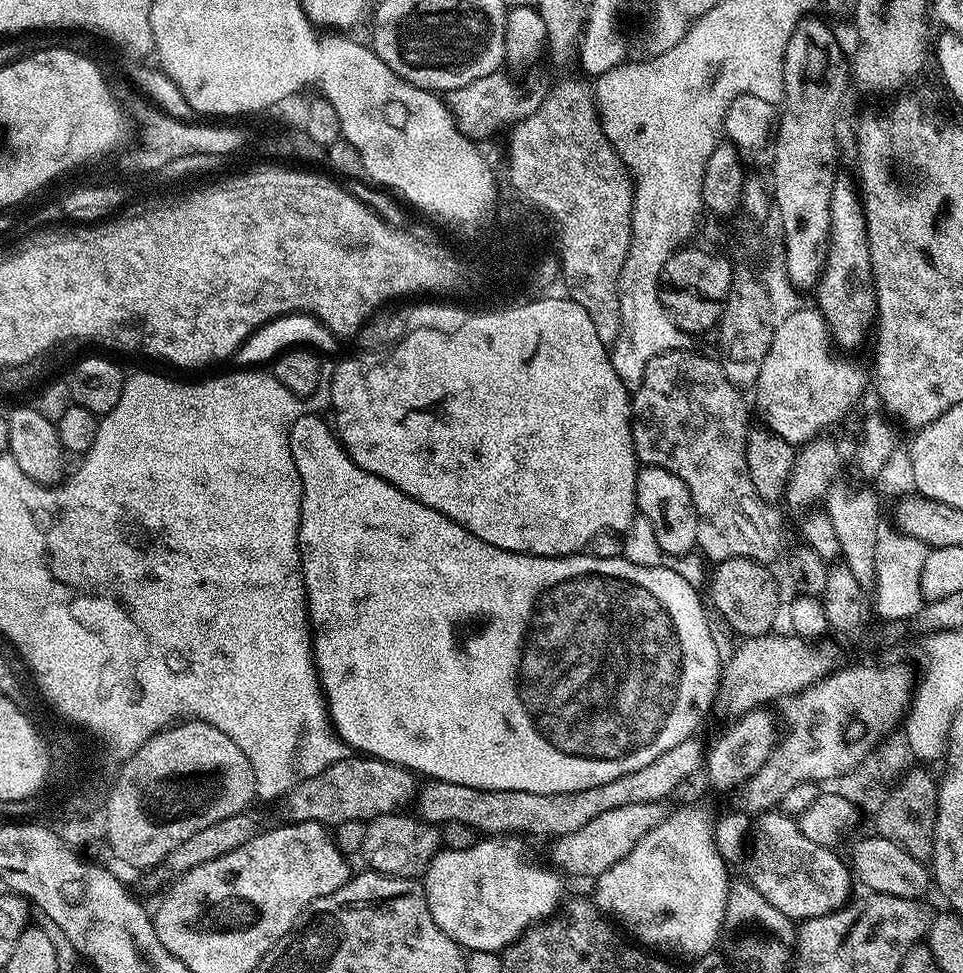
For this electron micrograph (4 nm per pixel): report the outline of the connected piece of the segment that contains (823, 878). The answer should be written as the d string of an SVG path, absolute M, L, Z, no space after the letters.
M779 810L762 812L755 817L750 833L750 851L746 857L748 873L746 879L748 883L770 902L770 906L775 906L786 914L786 918L793 922L803 922L810 918L819 916L829 916L832 912L839 912L853 899L852 884L854 885L854 874L849 865L840 858L839 851L818 846L818 842L810 842L800 832L800 825L791 816L784 815Z

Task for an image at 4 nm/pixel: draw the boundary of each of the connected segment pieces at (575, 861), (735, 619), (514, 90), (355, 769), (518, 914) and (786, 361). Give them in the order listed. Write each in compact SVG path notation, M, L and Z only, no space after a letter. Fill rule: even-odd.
M638 802L634 806L618 806L614 810L606 810L606 814L598 814L598 818L586 822L580 830L574 830L565 836L557 836L551 841L552 860L561 873L573 872L576 876L589 876L595 878L601 876L614 862L622 862L634 846L654 826L662 823L666 815L666 808L663 803L647 804Z
M726 558L715 565L708 592L716 603L716 612L740 638L771 633L780 612L780 588L772 577L772 568L750 558Z
M503 71L491 72L486 74L486 78L478 78L478 82L470 82L458 90L447 93L448 110L456 119L456 127L469 140L481 142L480 140L486 139L487 136L494 135L499 128L507 129L515 125L534 110L538 110L538 106L543 102L546 84L542 81L532 80L523 88L504 75Z
M349 754L344 760L334 762L322 774L314 774L314 778L306 778L295 784L290 791L279 801L278 807L284 811L285 821L301 824L302 822L314 822L325 826L335 826L342 822L354 822L355 820L369 821L379 816L385 816L391 812L400 812L413 803L418 796L418 784L416 788L417 773L410 768L403 768L401 764L391 764L385 760L378 760L375 756L363 754Z
M516 834L488 836L487 838L477 839L476 844L470 846L470 850L442 850L434 859L432 859L430 866L424 871L422 883L424 885L424 893L426 894L426 902L430 906L430 914L434 918L434 922L438 922L438 926L442 931L445 932L451 940L468 952L486 950L487 952L494 952L497 954L503 953L505 948L511 946L512 943L515 942L518 937L523 936L529 928L555 916L558 909L561 907L562 901L565 899L565 877L561 875L555 867L549 866L547 863L545 863L546 865L539 864L538 861L532 860L531 854L528 853L527 846L520 840L523 839Z
M815 307L800 308L781 324L779 321L754 385L763 427L788 444L801 446L821 435L827 424L838 423L863 398L864 387L870 384L862 365L851 364L839 355L843 356L830 347L828 323Z

